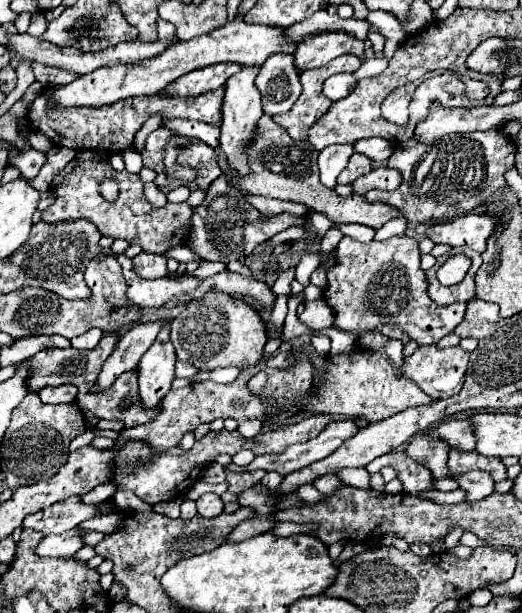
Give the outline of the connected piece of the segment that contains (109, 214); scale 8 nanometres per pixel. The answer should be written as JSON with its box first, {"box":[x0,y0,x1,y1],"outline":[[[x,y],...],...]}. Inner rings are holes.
{"box":[43,158,193,254],"outline":[[[75,158],[53,178],[51,188],[57,200],[43,212],[43,222],[49,224],[83,218],[95,224],[103,236],[127,240],[129,244],[137,244],[151,254],[165,254],[167,248],[185,244],[189,240],[189,232],[193,230],[193,206],[187,202],[167,202],[161,208],[149,204],[143,196],[143,182],[139,174],[129,174],[127,170],[117,172],[107,162],[81,162]],[[105,178],[113,178],[119,184],[119,196],[115,202],[107,202],[99,192],[99,186]]]}

